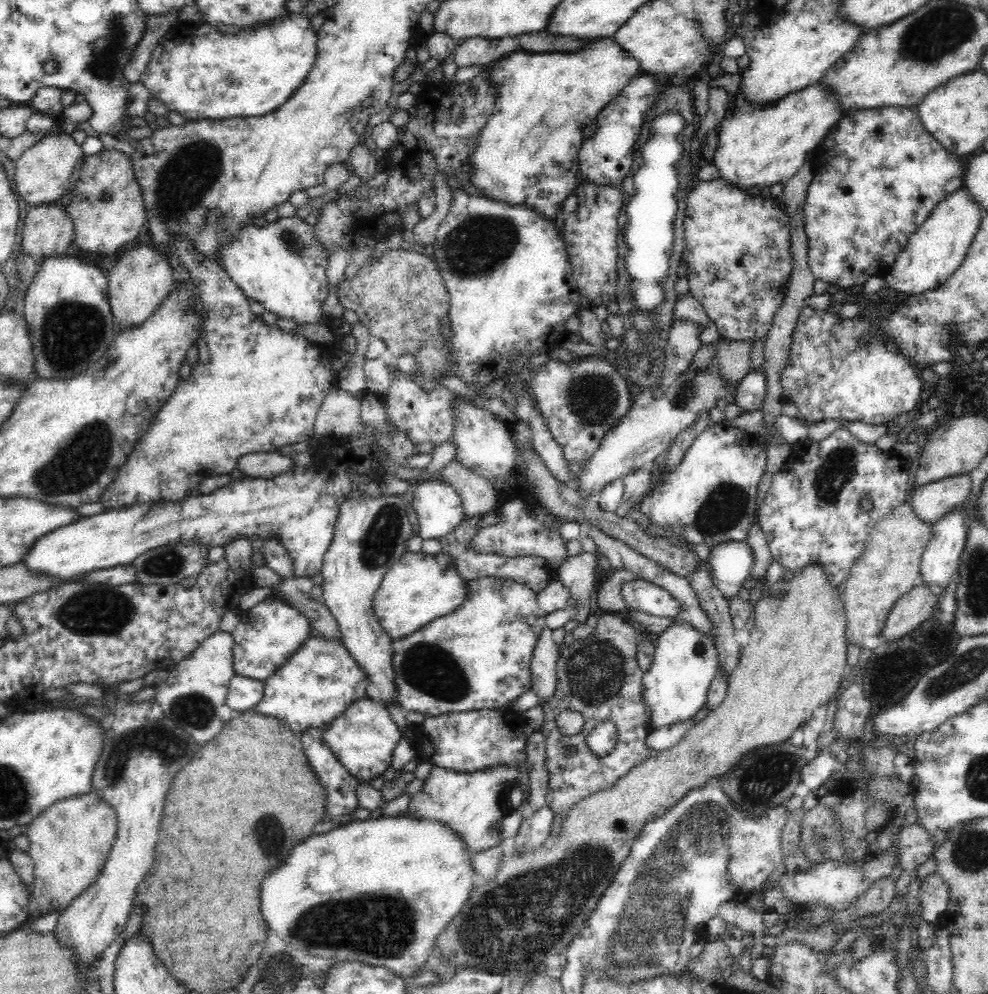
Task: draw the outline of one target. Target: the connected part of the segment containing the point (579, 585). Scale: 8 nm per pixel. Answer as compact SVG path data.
M598 550L572 555L564 561L553 573L562 581L562 584L571 592L576 601L576 620L586 622L593 608L595 568L597 567Z

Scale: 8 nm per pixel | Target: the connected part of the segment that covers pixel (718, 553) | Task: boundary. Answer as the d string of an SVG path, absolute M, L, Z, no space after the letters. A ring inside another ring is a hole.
M728 540L710 547L705 561L713 583L726 600L742 588L742 582L750 574L752 560L752 549L746 541Z

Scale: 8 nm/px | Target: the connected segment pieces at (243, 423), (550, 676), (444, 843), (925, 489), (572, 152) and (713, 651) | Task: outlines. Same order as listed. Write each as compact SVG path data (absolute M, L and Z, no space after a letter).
M176 241L175 242L176 253L178 253L178 259L184 264L186 270L192 274L192 278L196 279L198 284L199 294L202 310L201 318L201 335L197 340L197 348L199 349L199 361L192 368L192 374L188 380L180 380L178 382L178 388L166 399L166 402L162 404L162 407L155 415L153 415L152 426L148 426L141 439L133 447L127 456L127 463L121 467L117 477L113 479L111 483L106 487L104 494L101 495L99 500L108 509L121 509L124 506L132 506L136 503L141 504L166 504L167 501L182 501L184 496L188 496L188 492L192 488L196 488L198 482L210 478L210 476L218 476L220 474L233 474L236 469L236 461L238 461L244 454L250 453L272 453L272 450L276 450L279 446L288 446L296 444L296 442L309 442L312 437L312 430L316 418L319 416L318 409L324 399L328 396L329 392L338 387L338 378L336 374L332 374L324 364L326 356L322 354L322 350L312 345L312 342L308 340L304 335L299 334L295 330L282 330L278 325L268 325L264 322L262 316L254 314L250 309L249 299L243 294L243 290L240 290L236 283L232 281L228 274L222 269L222 266L216 262L202 261L202 258L198 257L196 250L190 248L188 241Z
M547 626L541 630L530 658L530 676L533 689L539 700L546 700L556 690L556 662L559 646L552 639L552 630Z
M407 814L382 815L379 818L371 817L364 821L352 821L347 825L338 826L324 834L313 833L306 842L298 844L286 864L282 864L278 870L274 870L270 876L262 882L262 914L268 922L270 930L276 932L278 938L282 938L286 944L290 944L296 950L304 950L310 956L322 958L334 958L334 960L346 960L361 962L372 966L385 966L401 977L410 978L416 976L423 968L424 962L434 953L435 942L439 934L448 926L448 923L462 910L463 904L469 901L469 895L479 882L472 866L472 855L466 849L465 843L446 825L438 821L426 821L424 818L416 818Z
M970 474L945 478L924 486L917 486L908 497L915 516L925 523L935 523L947 513L965 504L971 492Z
M608 36L602 38L592 38L588 40L588 44L584 44L580 50L576 52L540 52L532 51L525 52L524 50L515 50L506 56L502 56L498 61L491 64L486 73L489 75L491 83L497 90L497 107L494 114L486 121L486 126L482 128L478 137L478 144L475 146L473 155L471 156L471 163L473 164L473 173L469 181L478 186L478 190L482 190L485 196L492 200L502 201L510 206L526 205L530 209L537 210L537 212L549 220L554 220L556 216L556 204L560 204L566 200L568 194L573 192L575 187L581 183L579 178L579 148L580 142L584 142L584 128L592 126L592 122L596 122L596 114L600 112L616 96L619 92L630 82L634 77L640 73L641 66L637 60L629 56L624 49L615 41L615 37Z
M679 616L670 618L670 624L664 632L654 636L655 655L649 669L643 673L642 700L649 706L650 722L649 729L654 731L668 724L677 724L690 720L697 714L706 702L707 692L719 670L719 656L712 634L700 632L687 620Z

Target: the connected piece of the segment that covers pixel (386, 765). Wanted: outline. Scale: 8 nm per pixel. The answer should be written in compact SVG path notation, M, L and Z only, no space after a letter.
M368 697L353 702L348 710L323 729L323 741L335 758L354 779L366 782L391 770L392 753L400 739L401 730L390 718L388 708Z

